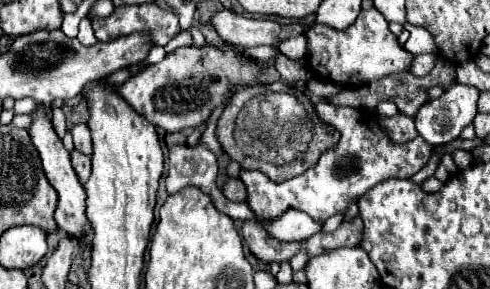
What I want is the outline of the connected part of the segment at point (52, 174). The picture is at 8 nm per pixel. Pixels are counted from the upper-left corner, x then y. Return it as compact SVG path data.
M41 104L37 106L33 112L33 122L31 126L27 128L29 130L29 136L41 156L41 162L43 162L43 170L47 174L47 180L49 184L57 190L57 196L59 196L59 202L57 202L57 210L55 210L55 222L57 226L67 232L69 236L73 238L79 238L79 240L85 240L85 242L91 242L89 234L85 234L85 226L89 226L89 220L85 216L85 188L81 186L73 166L71 166L71 156L69 152L65 150L61 138L55 134L55 128L53 128L53 122L51 122L51 116L47 112L47 106Z

